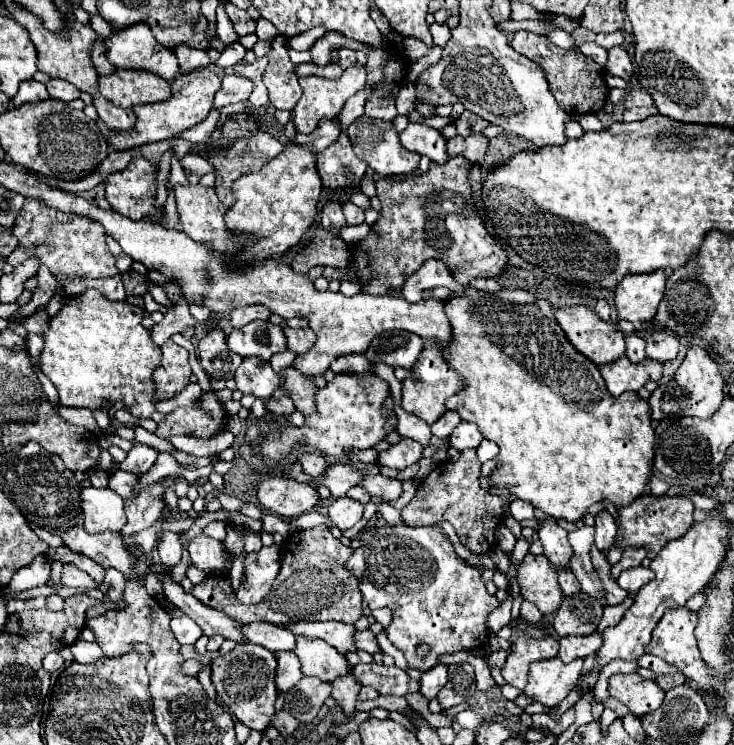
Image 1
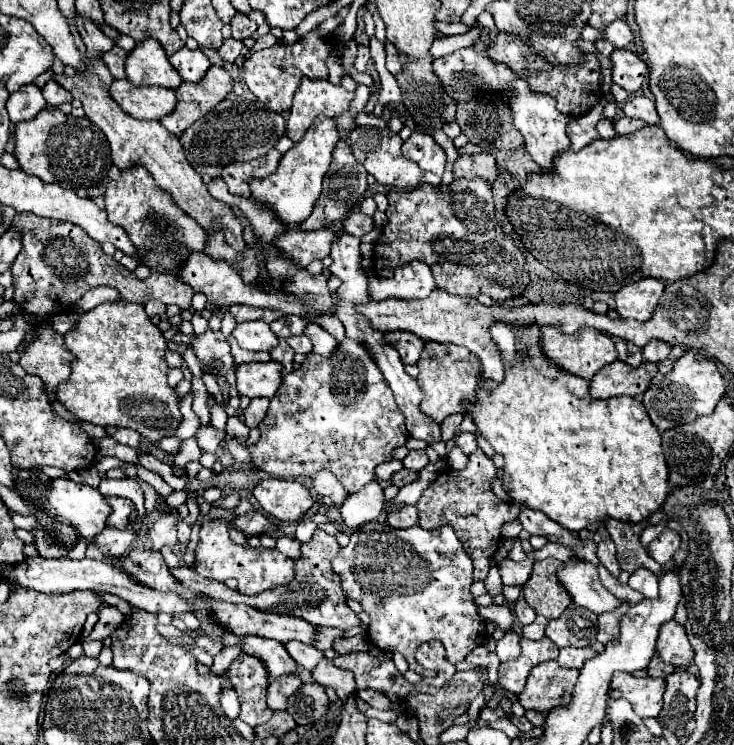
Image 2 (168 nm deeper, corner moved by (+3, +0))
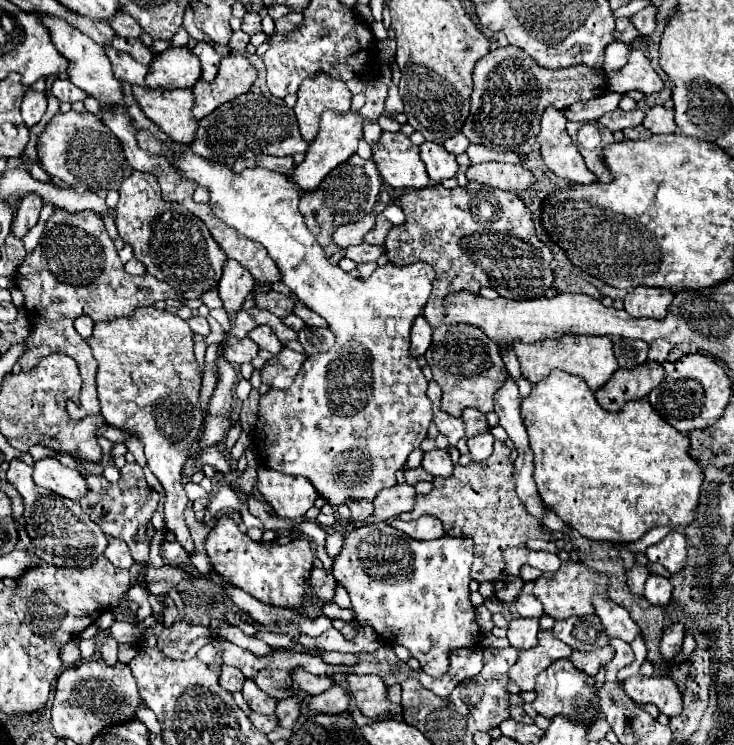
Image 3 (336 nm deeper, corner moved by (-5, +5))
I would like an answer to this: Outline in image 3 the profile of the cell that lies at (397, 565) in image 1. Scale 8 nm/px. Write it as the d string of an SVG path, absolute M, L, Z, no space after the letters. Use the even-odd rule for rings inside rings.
M370 522L348 532L340 556L334 560L334 576L352 600L356 620L366 620L388 646L404 646L420 662L422 670L440 678L448 670L448 652L454 648L474 648L480 642L480 628L476 622L476 608L470 602L470 566L474 558L474 544L468 536L444 534L434 540L414 540L386 522Z

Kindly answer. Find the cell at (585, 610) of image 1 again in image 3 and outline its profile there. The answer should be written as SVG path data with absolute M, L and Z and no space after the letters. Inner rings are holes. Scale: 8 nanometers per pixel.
M596 614L556 620L552 634L560 638L564 644L568 644L570 648L584 650L584 652L592 648L602 648L610 640Z

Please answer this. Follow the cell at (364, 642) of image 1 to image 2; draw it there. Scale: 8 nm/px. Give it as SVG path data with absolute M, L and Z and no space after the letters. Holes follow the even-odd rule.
M320 629L320 633L316 635L316 641L314 641L314 647L320 649L320 651L326 651L326 649L332 647L336 637L342 637L342 631L338 631L338 629Z

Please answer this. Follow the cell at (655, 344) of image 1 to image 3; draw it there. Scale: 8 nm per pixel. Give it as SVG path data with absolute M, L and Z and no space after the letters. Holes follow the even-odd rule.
M654 340L650 344L650 352L648 352L648 360L656 360L656 362L664 362L668 352L672 350L672 344L666 340Z

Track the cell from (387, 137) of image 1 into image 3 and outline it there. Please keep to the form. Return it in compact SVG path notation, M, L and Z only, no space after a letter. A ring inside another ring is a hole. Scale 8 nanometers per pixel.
M382 132L380 140L372 146L372 160L384 182L388 182L392 188L426 188L430 184L424 162L418 156L418 146L412 144L402 132Z

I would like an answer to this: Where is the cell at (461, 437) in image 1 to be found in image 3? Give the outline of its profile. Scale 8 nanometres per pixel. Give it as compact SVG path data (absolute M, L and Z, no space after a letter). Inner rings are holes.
M480 432L472 438L468 438L468 448L470 448L472 460L476 460L476 462L486 460L486 456L492 454L492 444L494 444L494 438L490 432Z

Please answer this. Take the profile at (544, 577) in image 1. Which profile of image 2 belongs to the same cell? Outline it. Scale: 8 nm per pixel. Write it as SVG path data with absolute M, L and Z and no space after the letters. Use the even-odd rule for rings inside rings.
M548 557L544 561L534 563L534 571L528 579L528 583L522 587L526 603L546 619L556 619L560 613L572 605L570 593L560 585L556 577L556 569L562 563L554 557Z

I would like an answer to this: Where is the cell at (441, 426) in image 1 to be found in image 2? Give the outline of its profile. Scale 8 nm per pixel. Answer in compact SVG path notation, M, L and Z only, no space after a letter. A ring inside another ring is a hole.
M450 415L448 419L442 421L440 427L442 427L442 441L444 443L448 443L454 437L454 433L456 433L458 425L462 423L462 419L464 419L464 415Z

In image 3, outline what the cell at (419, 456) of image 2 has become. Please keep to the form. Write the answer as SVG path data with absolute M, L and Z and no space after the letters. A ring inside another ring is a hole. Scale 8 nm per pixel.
M430 450L422 458L422 468L432 476L450 476L454 466L446 450Z

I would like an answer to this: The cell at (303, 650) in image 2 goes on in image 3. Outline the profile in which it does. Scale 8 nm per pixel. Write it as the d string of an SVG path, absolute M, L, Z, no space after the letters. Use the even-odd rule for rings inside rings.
M318 650L318 656L328 662L328 664L354 664L356 656L354 654L342 654L342 652L328 652L328 650Z

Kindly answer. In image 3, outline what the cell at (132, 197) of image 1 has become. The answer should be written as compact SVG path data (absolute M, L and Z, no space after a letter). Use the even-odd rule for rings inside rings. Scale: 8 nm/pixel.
M134 170L122 182L120 200L116 206L116 228L122 240L132 246L134 256L154 278L172 284L182 292L206 292L218 286L226 260L224 250L210 236L206 224L198 216L188 212L182 204L162 200L156 176Z

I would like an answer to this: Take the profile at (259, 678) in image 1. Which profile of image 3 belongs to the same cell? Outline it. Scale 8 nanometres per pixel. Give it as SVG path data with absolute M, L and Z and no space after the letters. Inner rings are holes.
M246 680L244 682L244 688L242 688L242 694L244 694L244 700L250 704L250 708L258 714L274 714L276 710L276 700L270 698L266 692L262 692L254 680Z

